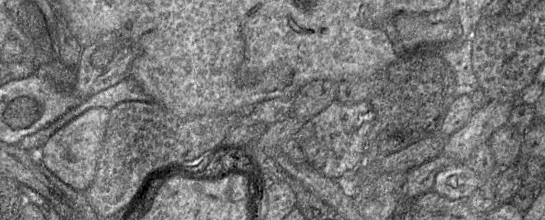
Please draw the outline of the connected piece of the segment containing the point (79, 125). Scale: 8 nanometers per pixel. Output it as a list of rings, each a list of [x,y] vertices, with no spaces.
[[[93,107],[57,130],[41,148],[41,163],[60,181],[77,191],[85,191],[93,182],[110,111]]]

